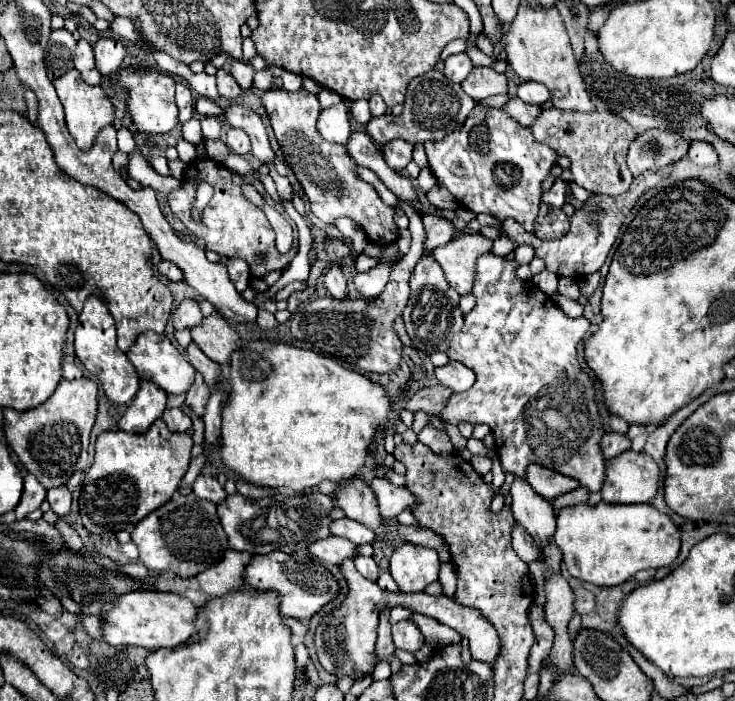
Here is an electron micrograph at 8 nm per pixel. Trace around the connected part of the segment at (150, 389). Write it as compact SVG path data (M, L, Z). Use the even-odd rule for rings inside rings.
M141 380L133 402L119 420L119 428L133 434L145 432L163 414L165 404L167 394L151 380Z

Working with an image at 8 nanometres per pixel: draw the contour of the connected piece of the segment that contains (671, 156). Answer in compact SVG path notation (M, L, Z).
M663 130L643 132L629 148L629 156L633 158L633 162L629 162L629 170L633 176L639 176L647 170L657 172L669 162L681 160L687 154L687 150L689 150L687 140L683 140L675 132Z

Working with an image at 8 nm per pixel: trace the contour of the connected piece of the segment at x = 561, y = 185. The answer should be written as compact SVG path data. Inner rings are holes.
M555 180L553 186L549 190L543 192L541 196L541 202L549 204L549 206L555 206L555 208L561 208L565 204L565 182L563 180Z

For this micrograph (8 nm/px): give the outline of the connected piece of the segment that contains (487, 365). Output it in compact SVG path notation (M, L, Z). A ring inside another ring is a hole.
M485 254L477 260L477 278L473 286L477 304L465 316L463 330L453 336L447 350L447 356L469 366L477 374L477 380L467 392L449 396L441 418L453 426L459 422L487 424L495 436L495 450L505 474L525 478L529 462L535 462L565 476L577 478L581 486L587 486L591 492L599 492L605 480L605 458L599 440L605 430L599 422L601 416L595 382L589 376L587 366L581 366L577 358L577 344L587 334L589 320L583 316L565 316L565 312L555 306L555 302L533 282L523 282L517 278L517 266L519 264L515 260L495 254Z

